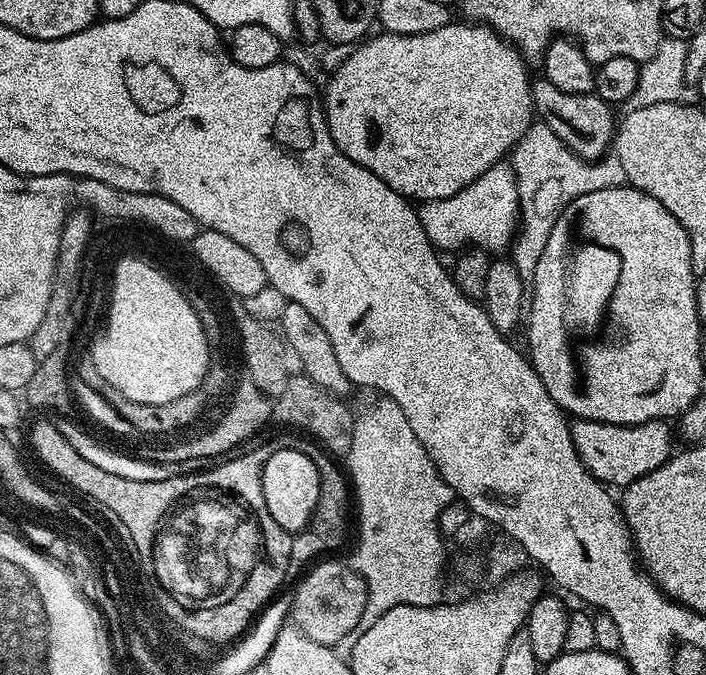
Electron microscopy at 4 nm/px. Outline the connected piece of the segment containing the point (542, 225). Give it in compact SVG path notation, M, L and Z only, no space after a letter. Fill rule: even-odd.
M539 122L532 123L512 149L510 163L516 175L520 199L520 219L518 231L510 245L510 259L518 274L522 274L522 282L528 286L532 283L538 258L542 258L546 250L550 230L560 211L574 202L574 198L582 198L582 194L621 187L626 181L626 170L622 170L619 160L615 158L582 159L566 146L566 142L562 142L562 138L558 138L558 134L554 134L554 130L550 130L550 126Z

